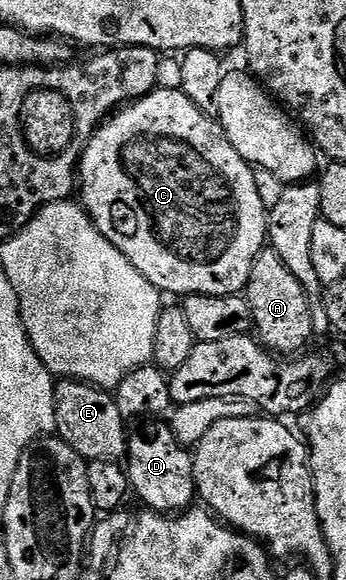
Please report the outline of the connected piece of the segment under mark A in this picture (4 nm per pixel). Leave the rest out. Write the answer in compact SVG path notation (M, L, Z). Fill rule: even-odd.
M272 250L264 251L253 267L247 285L247 299L253 311L253 327L262 344L274 354L301 354L306 351L305 343L314 339L312 310L307 293L295 275Z

